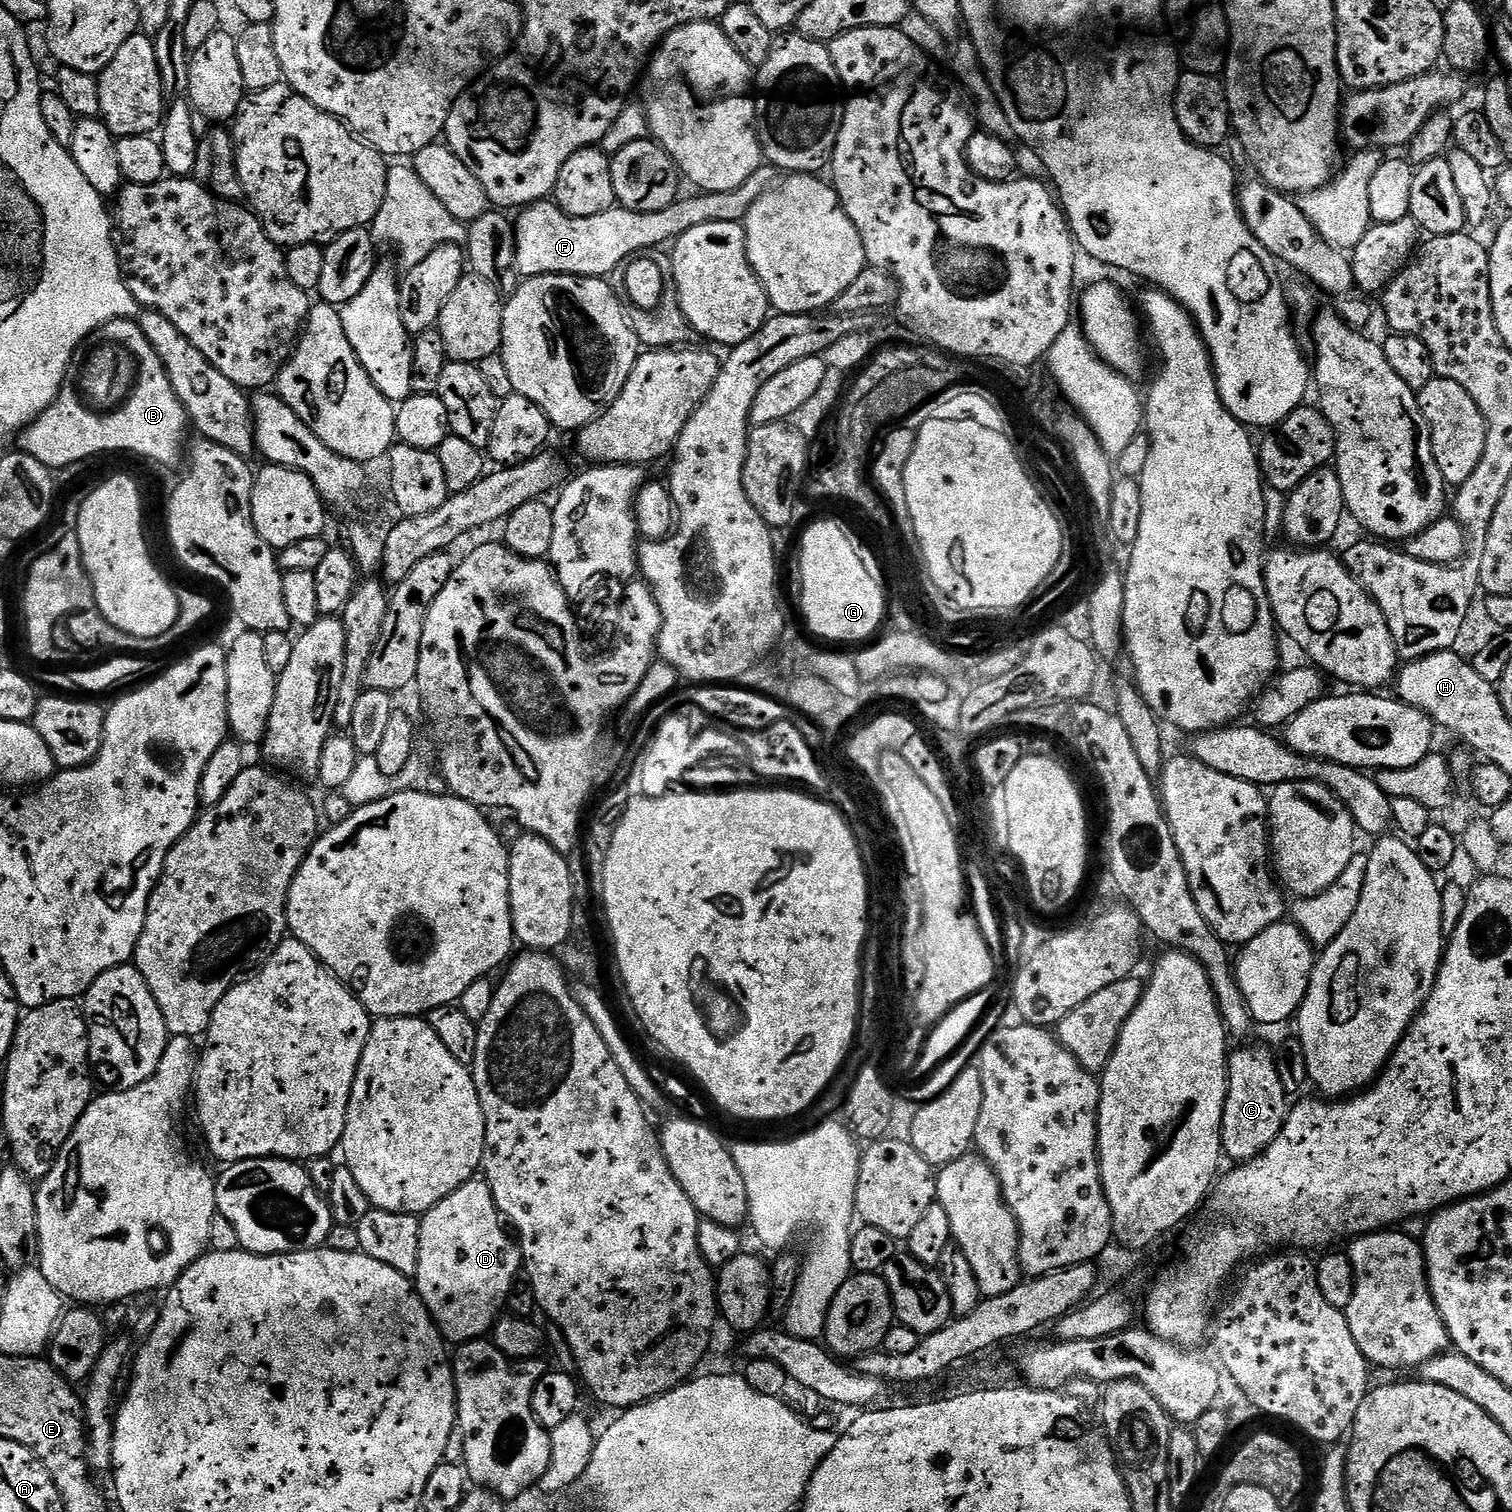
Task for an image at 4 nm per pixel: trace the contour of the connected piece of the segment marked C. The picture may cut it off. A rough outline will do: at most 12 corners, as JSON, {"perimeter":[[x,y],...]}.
{"perimeter":[[1276,1057],[1228,1058],[1220,1146],[1258,1158],[1288,1121]]}

